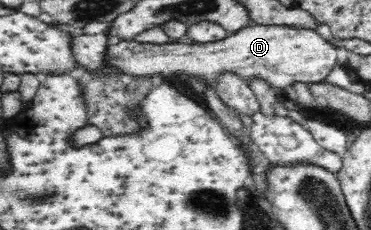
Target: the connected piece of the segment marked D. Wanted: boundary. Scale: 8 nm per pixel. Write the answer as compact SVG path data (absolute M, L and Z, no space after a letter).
M256 24L235 31L232 36L228 36L223 40L212 43L191 43L191 42L171 42L163 44L151 44L148 42L137 42L132 40L117 40L113 41L108 46L108 59L110 65L116 65L122 69L122 74L129 79L132 76L160 74L163 79L171 80L173 76L176 79L188 79L189 77L197 78L201 81L206 81L213 86L215 76L221 70L234 72L242 79L248 82L252 77L260 77L264 81L268 81L270 85L274 85L281 91L291 82L300 82L310 84L323 81L328 74L338 64L338 47L329 40L324 40L316 29L300 28L296 25L288 24Z

